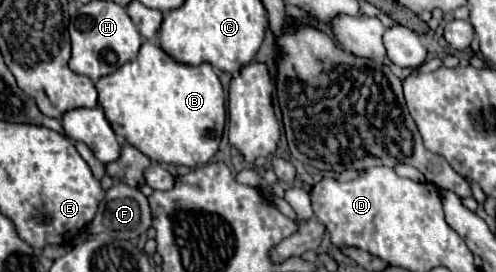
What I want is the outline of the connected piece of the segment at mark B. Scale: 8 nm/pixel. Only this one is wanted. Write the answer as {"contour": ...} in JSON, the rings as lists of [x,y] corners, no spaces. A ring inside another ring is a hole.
{"contour":[[[142,42],[138,58],[134,62],[126,62],[122,68],[118,68],[118,72],[100,78],[96,82],[96,90],[98,106],[104,110],[104,116],[106,120],[110,120],[110,126],[114,128],[116,136],[138,148],[152,162],[196,168],[210,162],[210,158],[218,152],[226,124],[226,106],[222,84],[210,64],[178,64],[158,44]]]}

